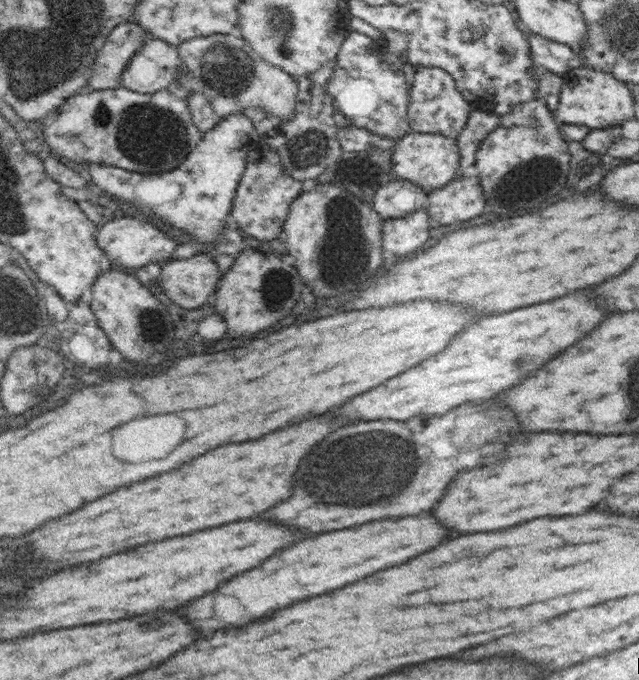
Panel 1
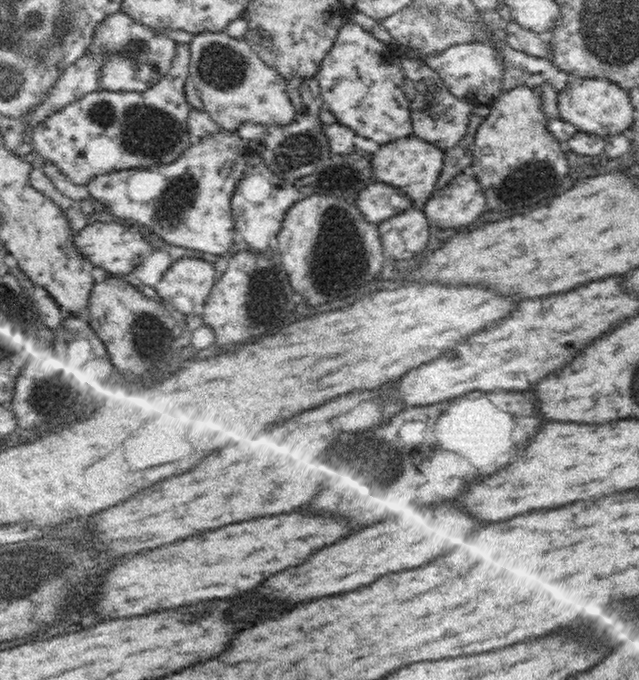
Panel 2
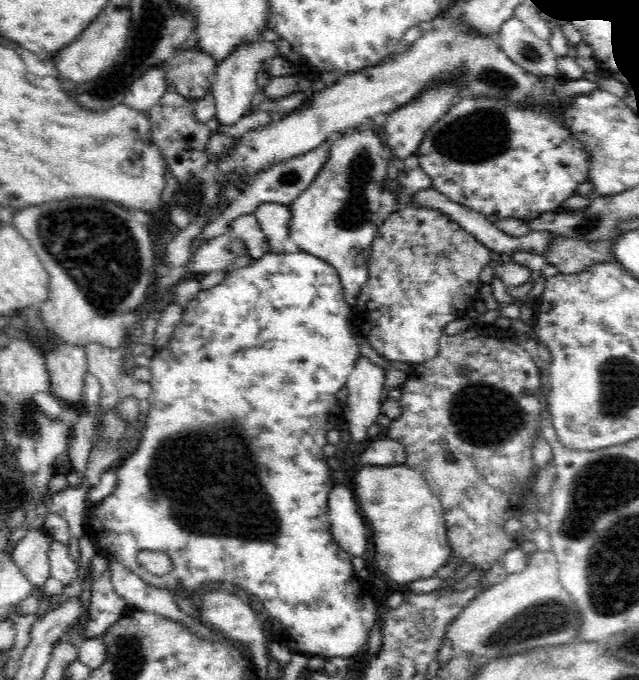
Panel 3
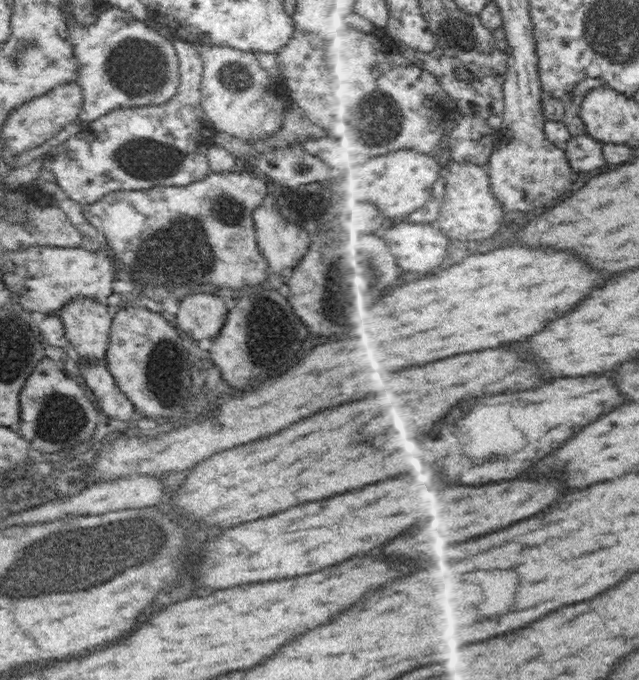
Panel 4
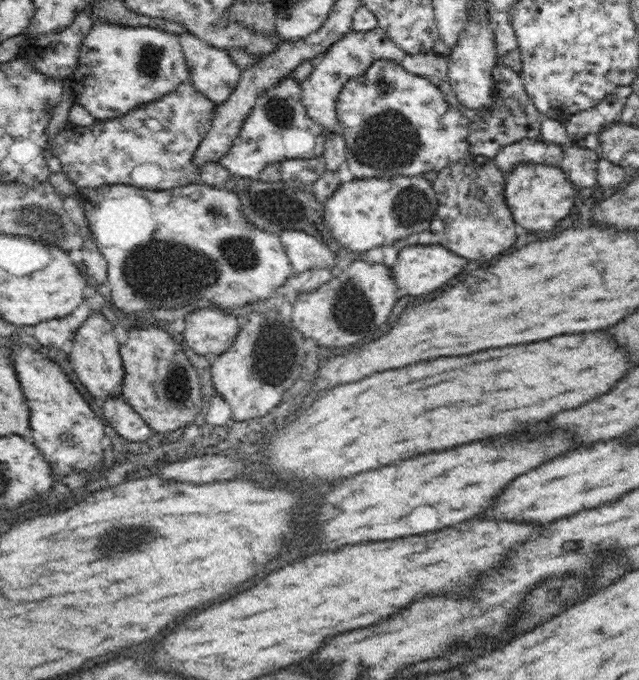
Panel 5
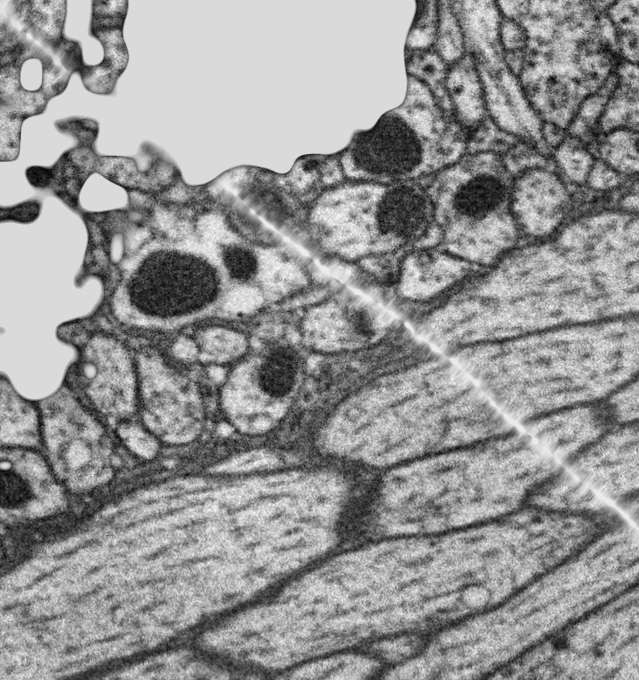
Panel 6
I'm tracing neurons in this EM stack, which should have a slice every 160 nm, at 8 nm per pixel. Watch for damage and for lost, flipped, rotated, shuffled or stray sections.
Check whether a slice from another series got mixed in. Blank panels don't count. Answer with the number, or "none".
3

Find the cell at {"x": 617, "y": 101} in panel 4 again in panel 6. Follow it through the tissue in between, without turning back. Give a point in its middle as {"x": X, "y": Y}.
{"x": 628, "y": 151}

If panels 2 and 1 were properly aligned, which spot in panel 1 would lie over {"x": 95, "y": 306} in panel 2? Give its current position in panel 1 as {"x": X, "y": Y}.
{"x": 102, "y": 310}

